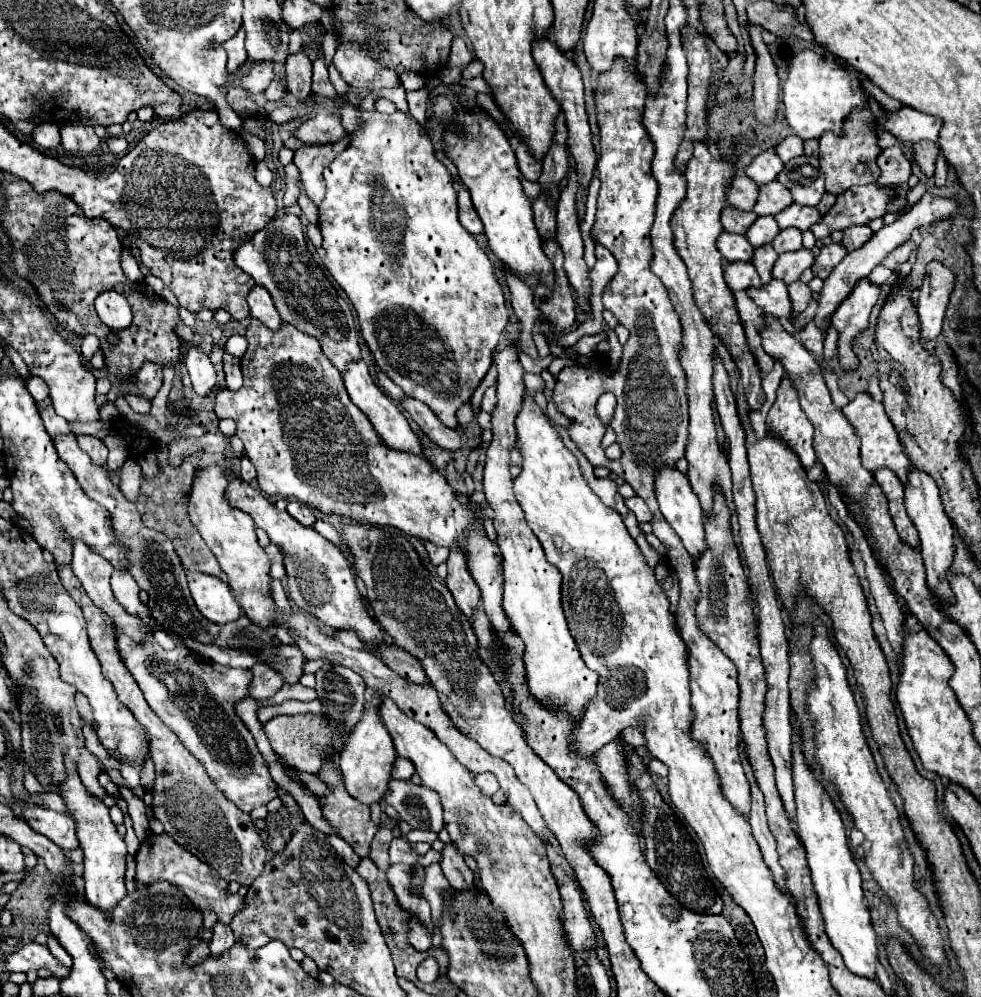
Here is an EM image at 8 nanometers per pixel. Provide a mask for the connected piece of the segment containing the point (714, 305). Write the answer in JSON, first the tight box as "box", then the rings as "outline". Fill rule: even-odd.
{"box":[672,142,764,410],"outline":[[[702,142],[694,144],[694,156],[684,170],[684,176],[688,180],[688,194],[686,194],[686,200],[680,204],[680,208],[672,216],[672,230],[674,230],[676,250],[688,266],[694,300],[696,300],[698,308],[702,310],[702,314],[706,316],[710,328],[730,348],[730,354],[734,356],[736,366],[740,370],[740,382],[744,386],[748,406],[750,406],[750,410],[758,410],[764,402],[764,390],[760,386],[760,368],[756,364],[754,354],[750,354],[750,348],[746,344],[744,330],[742,330],[736,302],[734,302],[734,294],[724,282],[722,266],[720,266],[722,256],[716,248],[716,238],[724,230],[720,224],[720,212],[724,208],[724,186],[726,186],[728,178],[732,176],[732,168],[734,168],[734,158],[716,160],[710,154],[706,144],[702,144]]]}

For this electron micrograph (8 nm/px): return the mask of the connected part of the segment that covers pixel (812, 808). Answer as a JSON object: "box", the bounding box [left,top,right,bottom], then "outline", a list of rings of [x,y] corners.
{"box":[792,718,878,980],"outline":[[[792,718],[794,724],[794,736],[792,736],[792,764],[794,764],[794,796],[796,796],[796,824],[798,824],[798,836],[804,844],[806,850],[806,858],[808,858],[808,868],[812,874],[812,884],[814,884],[814,892],[818,896],[818,904],[820,904],[820,912],[824,916],[824,924],[826,924],[826,934],[832,942],[832,946],[842,954],[846,968],[856,974],[856,976],[864,976],[868,980],[878,980],[876,978],[876,964],[878,964],[878,948],[876,948],[876,934],[870,922],[870,912],[864,904],[864,896],[862,896],[862,886],[860,886],[860,870],[852,860],[850,848],[848,848],[848,840],[844,834],[844,826],[842,826],[842,818],[838,814],[838,810],[834,808],[832,800],[828,798],[826,790],[822,788],[820,782],[816,782],[816,778],[812,776],[812,772],[808,770],[804,756],[800,752],[800,736],[796,732],[796,722]]]}

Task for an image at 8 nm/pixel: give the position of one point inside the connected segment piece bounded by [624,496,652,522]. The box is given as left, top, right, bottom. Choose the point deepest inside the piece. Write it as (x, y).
(637, 505)

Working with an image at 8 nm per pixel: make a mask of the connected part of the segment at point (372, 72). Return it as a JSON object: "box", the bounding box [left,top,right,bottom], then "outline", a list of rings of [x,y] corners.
{"box":[334,42,400,90],"outline":[[[340,42],[334,54],[334,64],[350,86],[376,90],[400,84],[398,74],[372,60],[368,50],[358,42]]]}

